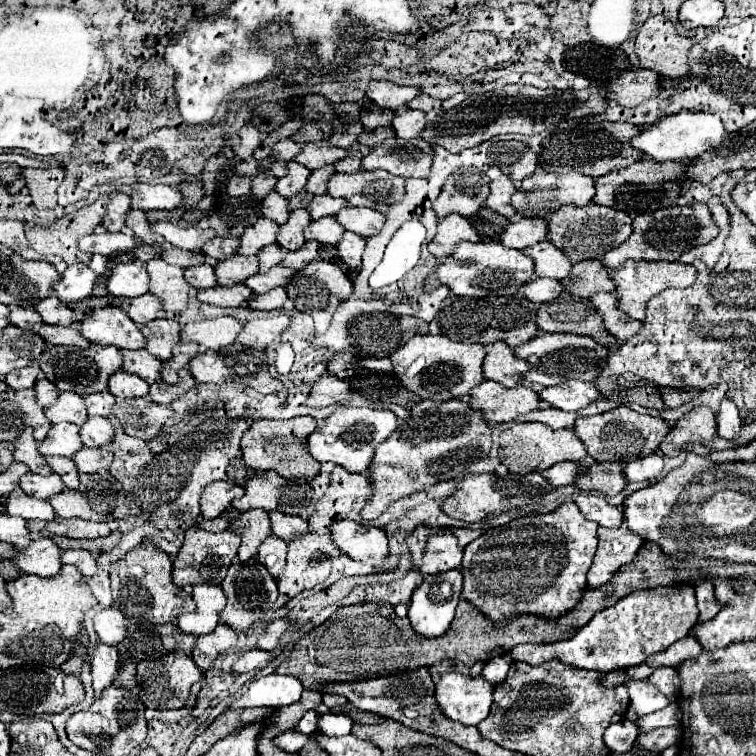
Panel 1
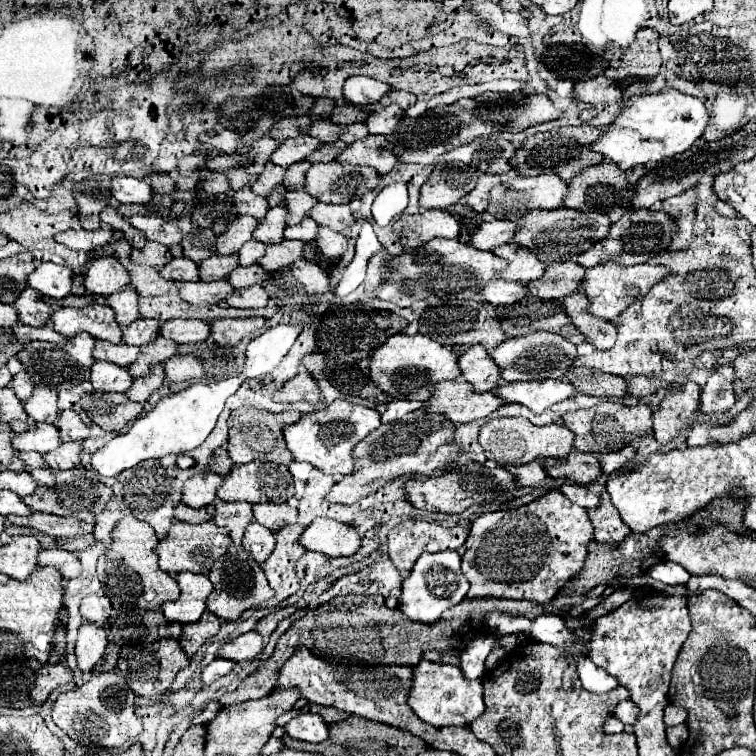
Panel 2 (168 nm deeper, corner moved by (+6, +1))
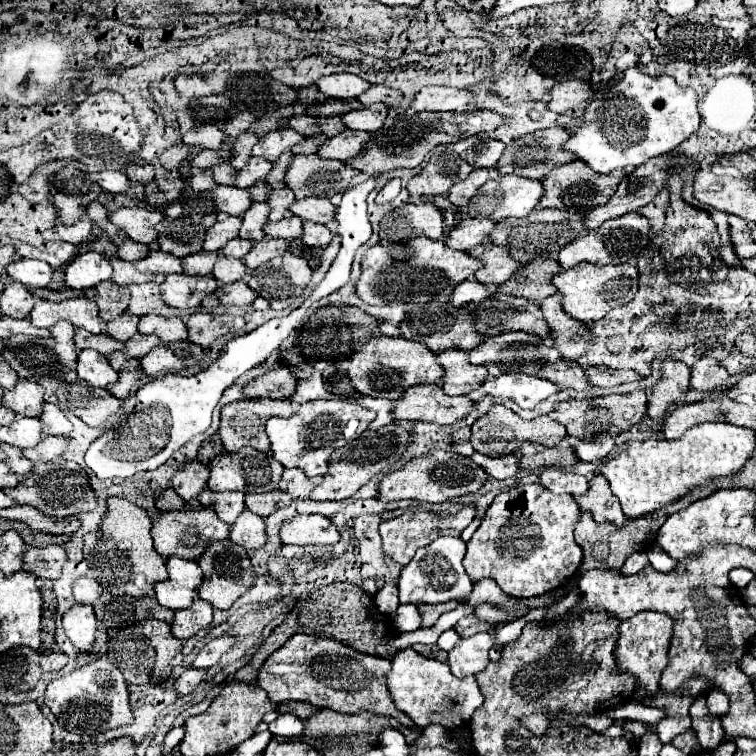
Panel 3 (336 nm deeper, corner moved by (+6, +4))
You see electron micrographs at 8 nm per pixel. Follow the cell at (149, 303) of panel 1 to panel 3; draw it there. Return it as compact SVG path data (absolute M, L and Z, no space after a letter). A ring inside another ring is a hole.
M104 281L100 285L96 285L98 291L98 309L100 309L100 317L108 323L120 315L126 313L126 307L130 303L130 293L126 287L116 285L112 281Z

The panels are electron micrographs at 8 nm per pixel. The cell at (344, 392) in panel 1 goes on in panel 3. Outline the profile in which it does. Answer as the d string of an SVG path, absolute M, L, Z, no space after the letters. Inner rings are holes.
M290 369L268 371L266 375L254 379L246 389L246 397L270 397L270 399L286 399L296 391L298 379Z

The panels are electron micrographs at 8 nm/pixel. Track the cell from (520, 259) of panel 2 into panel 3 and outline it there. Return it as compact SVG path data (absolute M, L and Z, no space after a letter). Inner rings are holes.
M492 243L474 247L468 253L484 263L482 269L476 271L476 281L480 281L480 283L500 285L500 283L508 281L514 275L514 271L520 271L520 267L522 267L516 259L512 259L508 249L492 245Z

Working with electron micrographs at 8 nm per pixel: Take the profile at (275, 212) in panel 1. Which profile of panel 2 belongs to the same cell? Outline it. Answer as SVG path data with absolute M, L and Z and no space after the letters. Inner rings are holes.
M248 186L240 188L238 192L234 192L232 200L234 200L234 206L236 206L238 214L248 214L248 216L258 218L258 220L262 220L266 210L268 210L266 198L252 194L252 190Z

